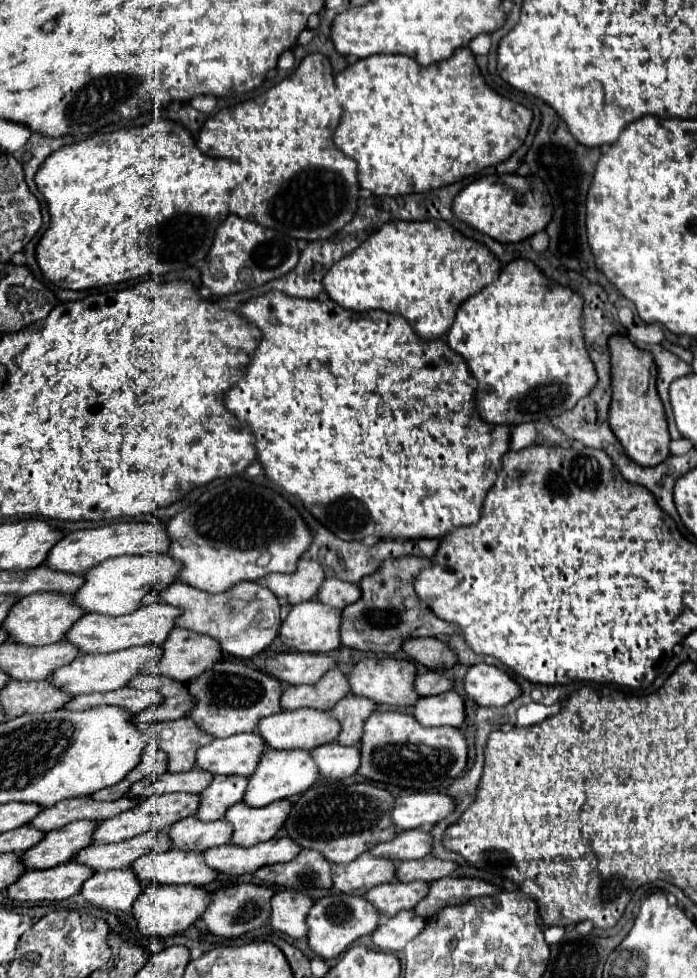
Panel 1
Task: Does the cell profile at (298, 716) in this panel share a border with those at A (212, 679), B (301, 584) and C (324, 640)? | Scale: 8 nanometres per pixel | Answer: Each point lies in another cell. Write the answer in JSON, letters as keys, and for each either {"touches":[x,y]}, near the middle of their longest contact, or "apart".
{"A":{"touches":[265,717]},"B":"apart","C":"apart"}

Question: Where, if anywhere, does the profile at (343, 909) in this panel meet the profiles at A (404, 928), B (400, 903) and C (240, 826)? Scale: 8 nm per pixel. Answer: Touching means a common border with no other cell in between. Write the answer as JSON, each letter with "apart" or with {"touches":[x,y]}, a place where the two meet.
{"A":{"touches":[376,926]},"B":{"touches":[373,906]},"C":"apart"}

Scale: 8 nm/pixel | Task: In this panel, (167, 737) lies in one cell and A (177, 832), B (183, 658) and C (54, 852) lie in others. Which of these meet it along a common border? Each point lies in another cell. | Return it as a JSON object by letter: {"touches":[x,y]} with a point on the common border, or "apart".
{"A":"apart","B":"apart","C":"apart"}

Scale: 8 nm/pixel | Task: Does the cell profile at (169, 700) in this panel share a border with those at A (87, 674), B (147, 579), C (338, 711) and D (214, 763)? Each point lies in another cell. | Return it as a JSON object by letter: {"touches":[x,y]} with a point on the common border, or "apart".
{"A":{"touches":[134,676]},"B":"apart","C":"apart","D":"apart"}

